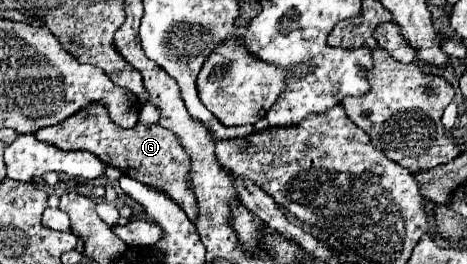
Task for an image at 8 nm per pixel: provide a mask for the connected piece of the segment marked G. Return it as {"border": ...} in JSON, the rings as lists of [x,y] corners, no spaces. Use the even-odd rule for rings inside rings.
{"border":[[[90,103],[90,107],[84,107],[78,115],[70,115],[70,119],[64,119],[58,125],[42,127],[36,137],[66,151],[84,149],[94,153],[102,163],[120,169],[130,179],[142,181],[144,185],[168,195],[180,205],[192,223],[198,219],[198,203],[194,199],[194,189],[190,187],[190,155],[186,155],[170,129],[164,129],[162,125],[144,125],[140,121],[132,129],[124,129],[110,119],[102,103]]]}

